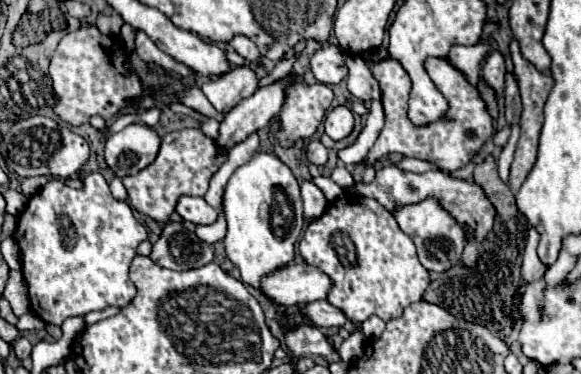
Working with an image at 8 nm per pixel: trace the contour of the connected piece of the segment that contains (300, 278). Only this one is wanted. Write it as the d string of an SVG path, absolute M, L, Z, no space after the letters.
M302 261L276 269L262 279L262 291L266 297L284 307L326 299L330 287L332 283L328 275L322 275L318 267L310 267Z

